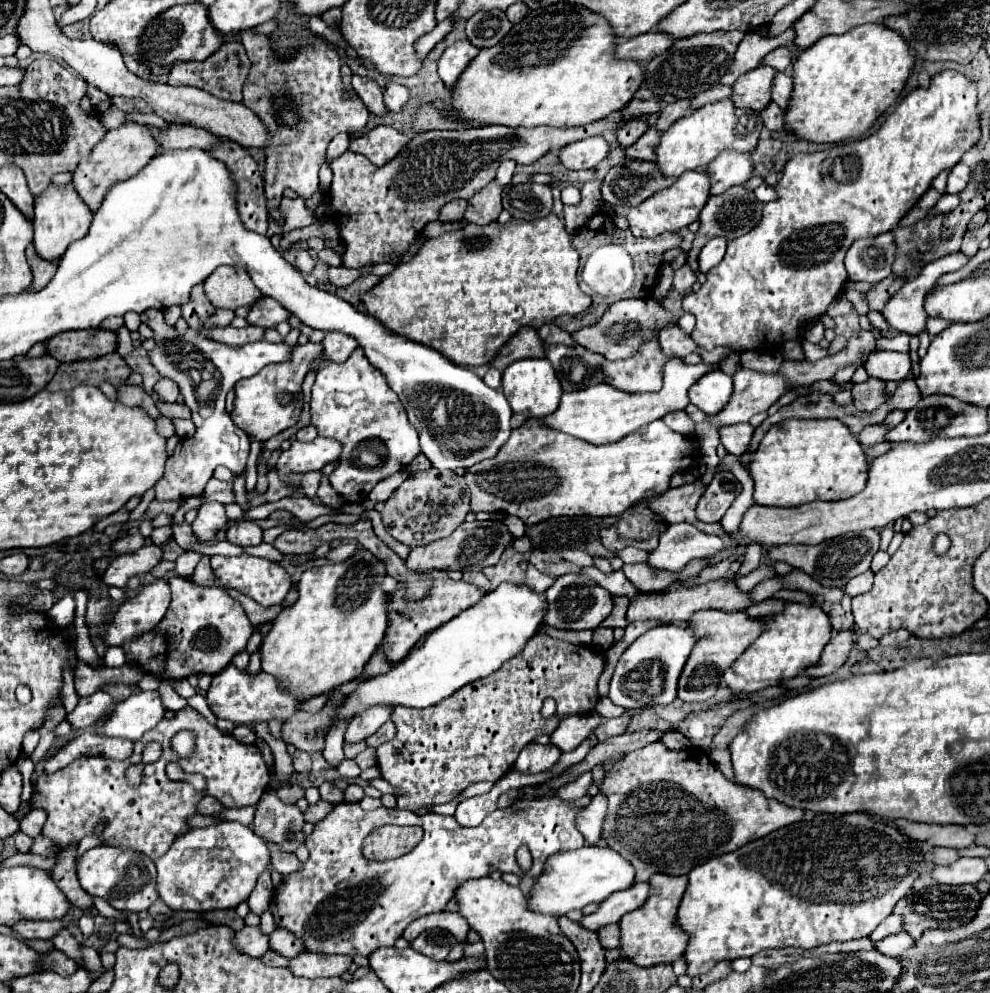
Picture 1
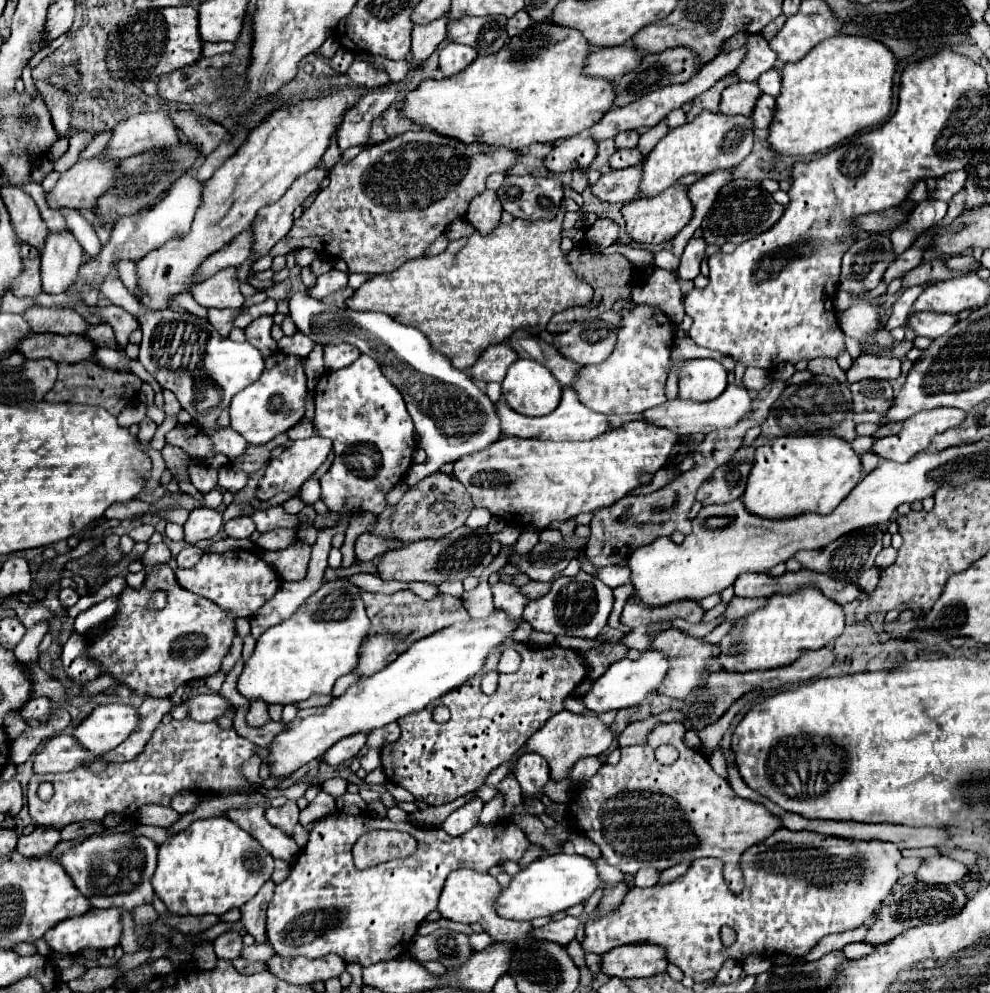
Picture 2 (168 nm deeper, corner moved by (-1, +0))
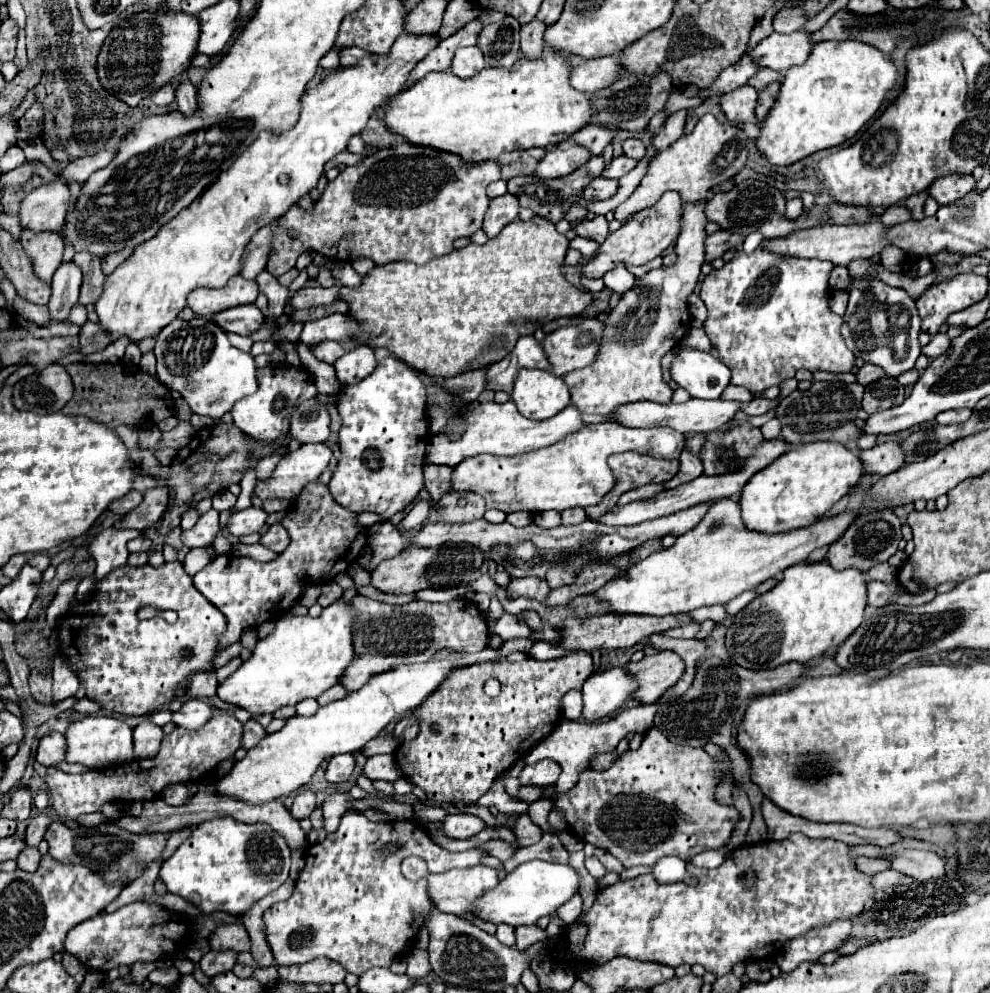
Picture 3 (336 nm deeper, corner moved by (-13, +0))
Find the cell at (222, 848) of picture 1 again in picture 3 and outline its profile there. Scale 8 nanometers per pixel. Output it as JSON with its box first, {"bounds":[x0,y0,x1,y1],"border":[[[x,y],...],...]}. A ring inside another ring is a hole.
{"bounds":[159,817,291,915],"border":[[[217,817],[197,825],[191,837],[161,865],[159,877],[169,893],[183,897],[203,913],[225,911],[243,915],[255,901],[275,891],[287,877],[291,851],[281,835],[267,825],[247,825]]]}

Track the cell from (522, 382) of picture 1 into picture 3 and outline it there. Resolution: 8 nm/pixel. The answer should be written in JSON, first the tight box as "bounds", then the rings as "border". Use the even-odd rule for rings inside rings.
{"bounds":[511,369,571,419],"border":[[[543,369],[519,371],[511,399],[527,419],[549,419],[571,403],[563,377]]]}

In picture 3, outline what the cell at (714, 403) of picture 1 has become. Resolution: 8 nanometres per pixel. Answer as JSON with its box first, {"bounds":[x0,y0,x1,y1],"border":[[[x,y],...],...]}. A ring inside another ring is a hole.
{"bounds":[671,347,731,399],"border":[[[679,347],[679,353],[671,365],[671,377],[679,387],[687,389],[691,397],[715,399],[721,397],[731,379],[731,369],[709,353]]]}

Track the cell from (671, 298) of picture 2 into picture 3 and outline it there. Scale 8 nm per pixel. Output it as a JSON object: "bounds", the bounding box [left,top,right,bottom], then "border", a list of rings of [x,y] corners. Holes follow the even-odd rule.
{"bounds":[603,264,635,295],"border":[[[619,264],[615,269],[607,272],[603,281],[605,287],[617,289],[615,293],[621,293],[621,295],[635,287],[635,277],[627,271],[623,264]]]}

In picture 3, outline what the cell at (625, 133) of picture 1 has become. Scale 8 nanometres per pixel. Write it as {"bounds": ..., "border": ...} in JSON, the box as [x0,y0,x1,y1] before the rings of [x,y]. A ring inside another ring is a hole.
{"bounds":[623,137,645,159],"border":[[[629,137],[629,139],[625,139],[625,143],[623,143],[623,151],[625,151],[625,155],[627,157],[633,157],[633,159],[641,159],[643,155],[645,155],[645,143],[641,141],[641,139],[637,139],[637,137]]]}

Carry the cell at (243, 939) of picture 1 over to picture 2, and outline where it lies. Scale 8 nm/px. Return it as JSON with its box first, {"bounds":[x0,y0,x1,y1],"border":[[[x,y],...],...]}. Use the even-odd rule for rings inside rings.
{"bounds":[213,933,241,961],"border":[[[223,933],[219,935],[215,941],[213,941],[213,947],[215,947],[215,955],[217,959],[223,959],[223,961],[233,961],[239,957],[241,953],[241,935],[239,933]]]}

